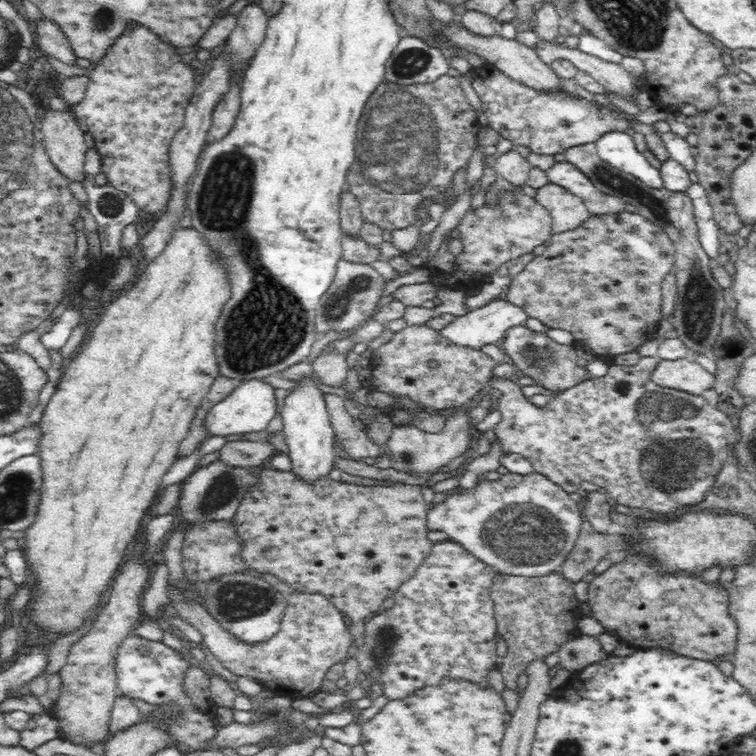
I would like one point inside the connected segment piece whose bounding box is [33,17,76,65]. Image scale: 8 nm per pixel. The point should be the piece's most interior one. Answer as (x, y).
(51, 39)

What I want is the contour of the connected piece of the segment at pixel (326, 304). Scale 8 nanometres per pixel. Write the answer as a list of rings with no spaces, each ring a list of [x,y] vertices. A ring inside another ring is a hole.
[[[342,256],[338,259],[337,272],[329,290],[322,295],[316,308],[316,332],[323,335],[329,331],[349,331],[375,312],[386,282],[370,264],[351,262]]]

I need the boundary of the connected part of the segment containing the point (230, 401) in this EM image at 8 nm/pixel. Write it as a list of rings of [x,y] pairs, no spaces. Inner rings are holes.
[[[250,379],[241,381],[234,390],[221,400],[206,416],[208,437],[228,436],[228,434],[248,434],[268,428],[268,424],[278,416],[276,388],[264,380]]]

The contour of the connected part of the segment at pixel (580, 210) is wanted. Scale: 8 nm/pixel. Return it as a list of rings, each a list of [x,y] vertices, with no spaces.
[[[550,183],[537,188],[534,198],[551,214],[553,234],[578,228],[590,215],[583,200],[559,184]]]

